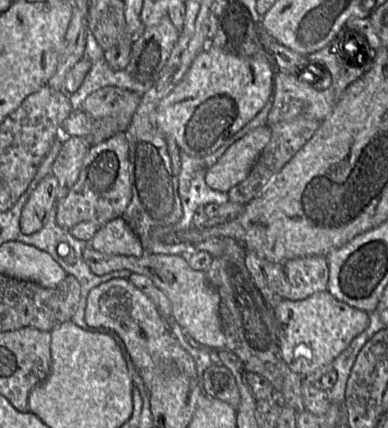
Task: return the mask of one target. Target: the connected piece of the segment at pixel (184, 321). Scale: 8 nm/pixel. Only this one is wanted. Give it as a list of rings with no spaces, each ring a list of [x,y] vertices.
[[[90,245],[83,250],[82,257],[96,275],[122,269],[146,275],[170,299],[173,315],[183,330],[203,345],[215,350],[225,349],[226,338],[219,314],[219,293],[210,284],[205,272],[191,268],[185,257],[146,252],[140,257],[114,255],[96,251]]]

